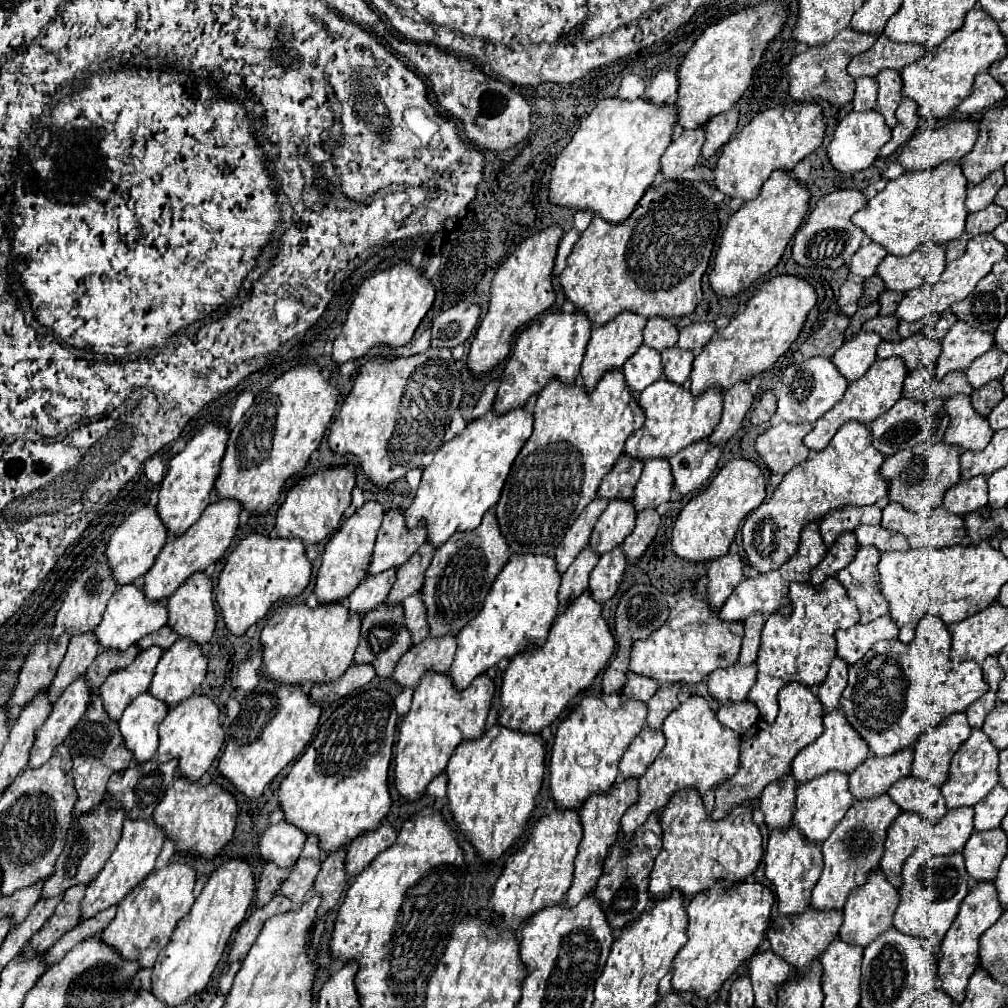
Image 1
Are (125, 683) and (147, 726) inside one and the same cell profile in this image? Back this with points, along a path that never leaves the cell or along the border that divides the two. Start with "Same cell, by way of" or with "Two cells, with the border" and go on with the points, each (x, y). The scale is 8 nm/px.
Two cells, with the border (118, 720), (135, 697), (149, 690)

